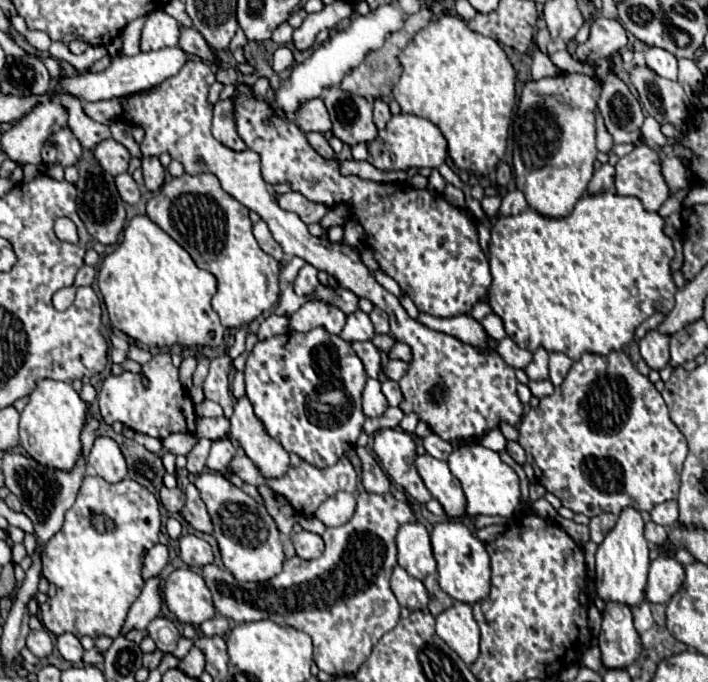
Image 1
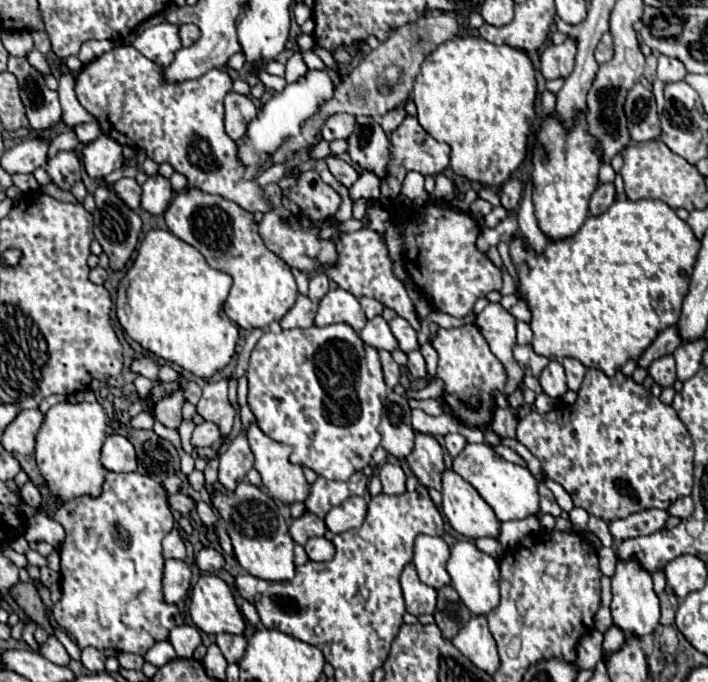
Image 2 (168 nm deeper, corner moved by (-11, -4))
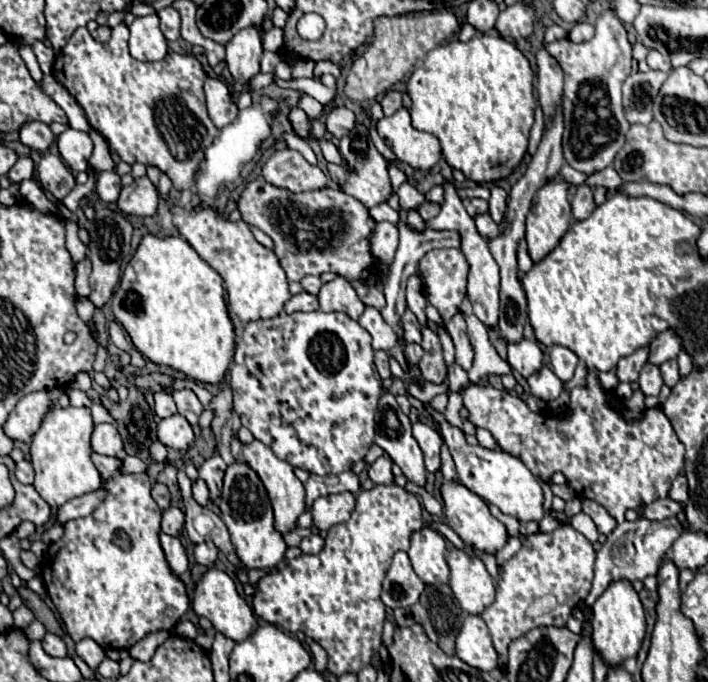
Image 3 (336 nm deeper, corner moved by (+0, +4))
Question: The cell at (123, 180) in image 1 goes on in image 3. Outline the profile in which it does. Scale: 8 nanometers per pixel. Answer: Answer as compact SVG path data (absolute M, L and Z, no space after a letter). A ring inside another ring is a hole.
M102 171L98 173L96 179L96 193L102 201L106 203L116 203L120 197L122 185L120 185L120 175L114 171Z

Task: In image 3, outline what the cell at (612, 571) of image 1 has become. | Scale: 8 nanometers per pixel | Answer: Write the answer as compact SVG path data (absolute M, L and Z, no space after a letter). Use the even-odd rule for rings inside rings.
M612 581L612 585L608 585L608 589L596 599L592 611L592 645L602 653L608 665L620 665L626 657L638 653L646 633L646 613L630 581Z

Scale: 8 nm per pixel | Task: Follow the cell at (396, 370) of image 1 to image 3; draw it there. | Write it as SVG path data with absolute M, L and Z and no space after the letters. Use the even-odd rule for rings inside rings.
M404 345L404 357L408 359L408 363L410 365L418 365L418 361L420 361L420 357L422 357L422 347L420 345Z

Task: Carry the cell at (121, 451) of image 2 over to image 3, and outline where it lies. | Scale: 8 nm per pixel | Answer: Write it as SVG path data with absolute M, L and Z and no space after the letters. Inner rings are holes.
M98 423L98 425L94 425L90 443L92 443L92 451L94 453L110 455L110 457L124 455L122 437L120 437L118 429L112 423Z

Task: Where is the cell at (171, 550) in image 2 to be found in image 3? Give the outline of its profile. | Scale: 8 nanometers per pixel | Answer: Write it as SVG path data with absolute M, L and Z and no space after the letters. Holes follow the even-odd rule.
M170 507L162 513L162 523L160 523L162 533L176 537L178 531L182 529L182 525L184 525L184 513L178 507Z

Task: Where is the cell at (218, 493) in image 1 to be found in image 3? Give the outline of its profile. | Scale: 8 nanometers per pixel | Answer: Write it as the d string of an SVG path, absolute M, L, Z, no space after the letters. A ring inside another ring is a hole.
M232 463L226 469L224 477L224 489L218 501L220 507L220 517L226 523L230 531L230 541L232 547L238 555L238 559L248 567L248 569L272 569L276 567L286 553L286 543L282 539L282 533L274 527L274 515L272 515L272 505L266 495L266 489L258 475L246 465L246 463Z

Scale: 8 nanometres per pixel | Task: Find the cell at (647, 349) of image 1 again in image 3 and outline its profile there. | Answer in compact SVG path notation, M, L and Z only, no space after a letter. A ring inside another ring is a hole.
M646 363L644 369L640 371L640 389L644 391L644 395L658 395L660 387L662 387L662 377L660 377L660 369L658 365Z

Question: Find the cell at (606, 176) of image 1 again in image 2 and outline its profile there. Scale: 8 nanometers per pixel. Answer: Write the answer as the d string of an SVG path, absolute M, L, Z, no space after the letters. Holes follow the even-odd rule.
M613 183L599 185L593 191L591 199L589 199L589 215L595 215L595 217L603 215L611 207L613 201L615 201L615 187L613 187Z

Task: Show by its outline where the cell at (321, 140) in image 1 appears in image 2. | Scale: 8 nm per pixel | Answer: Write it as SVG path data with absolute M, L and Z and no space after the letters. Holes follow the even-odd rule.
M327 157L327 167L335 175L335 179L339 179L345 187L351 187L359 179L359 173L339 157Z

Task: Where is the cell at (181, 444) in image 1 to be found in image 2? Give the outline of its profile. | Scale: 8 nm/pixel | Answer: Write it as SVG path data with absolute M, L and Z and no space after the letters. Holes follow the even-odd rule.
M255 423L249 427L249 445L255 455L255 469L269 495L283 505L293 505L309 497L309 483L303 469L287 461L287 449L271 441Z

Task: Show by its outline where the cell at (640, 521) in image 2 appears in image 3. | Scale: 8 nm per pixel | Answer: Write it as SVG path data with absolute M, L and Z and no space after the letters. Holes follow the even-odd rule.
M656 499L656 501L652 501L652 505L642 505L640 507L640 517L644 517L644 519L656 519L656 521L660 521L660 519L666 519L666 517L674 517L678 511L682 509L682 505L680 503L676 503L676 501L672 501L672 499Z

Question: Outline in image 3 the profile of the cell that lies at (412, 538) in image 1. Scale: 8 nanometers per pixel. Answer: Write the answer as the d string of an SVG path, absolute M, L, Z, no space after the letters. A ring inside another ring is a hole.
M426 525L420 531L414 531L410 537L408 557L414 573L426 585L448 583L450 569L446 565L446 541L438 531Z

